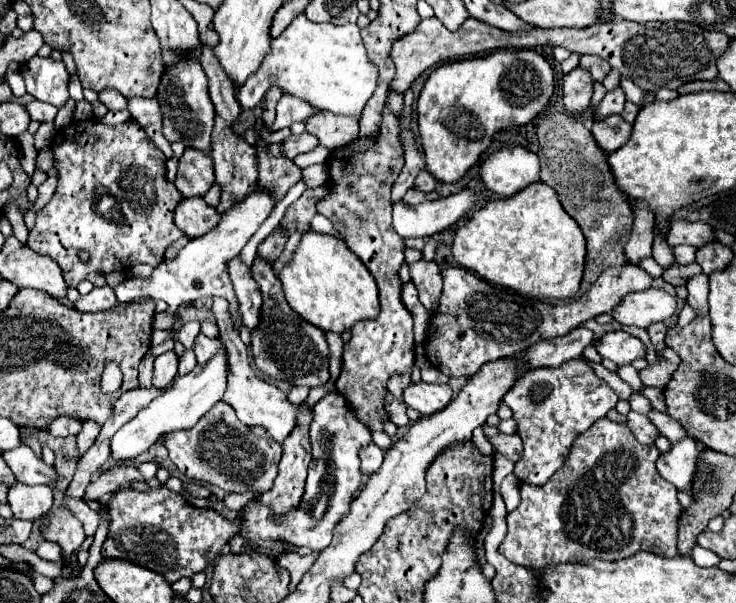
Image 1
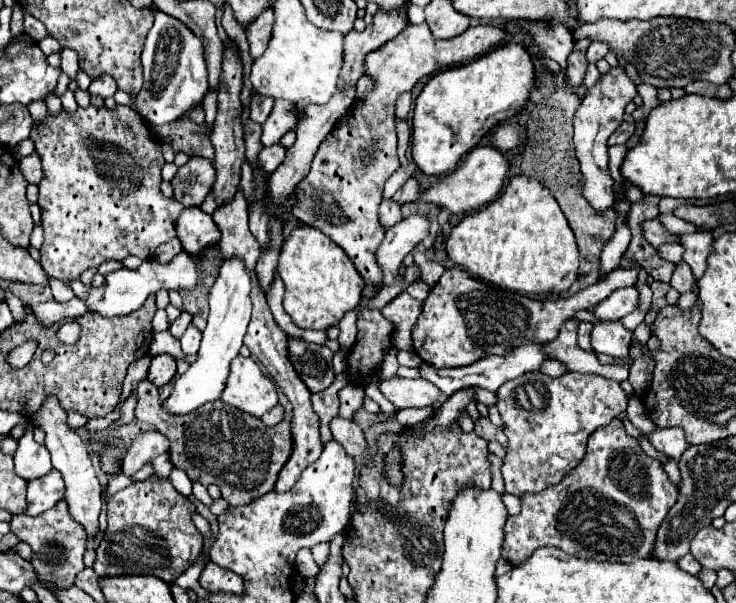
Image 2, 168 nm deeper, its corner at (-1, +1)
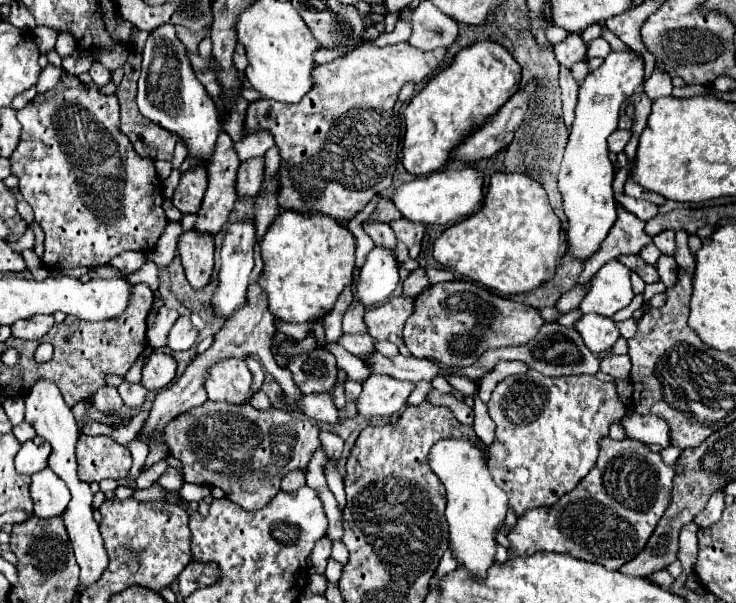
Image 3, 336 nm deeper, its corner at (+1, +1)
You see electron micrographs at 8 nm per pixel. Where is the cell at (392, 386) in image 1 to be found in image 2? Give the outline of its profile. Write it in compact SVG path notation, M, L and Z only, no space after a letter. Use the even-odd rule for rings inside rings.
M392 347L388 353L386 353L386 357L384 357L384 363L382 363L382 371L378 373L378 377L380 379L392 379L392 377L396 377L398 375L398 361L396 361L396 349Z

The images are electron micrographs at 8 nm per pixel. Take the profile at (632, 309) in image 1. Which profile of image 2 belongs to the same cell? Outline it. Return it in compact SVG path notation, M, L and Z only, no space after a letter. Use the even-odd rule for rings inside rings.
M624 287L604 299L600 307L594 309L594 315L602 321L620 321L624 315L636 311L640 305L640 293L636 287Z

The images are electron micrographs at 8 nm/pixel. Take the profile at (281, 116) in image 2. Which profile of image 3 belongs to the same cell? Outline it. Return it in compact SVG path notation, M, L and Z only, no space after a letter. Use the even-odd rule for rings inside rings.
M260 131L256 135L246 135L242 141L234 143L234 149L240 157L240 161L248 161L252 157L264 157L264 153L272 147L272 135L268 131Z

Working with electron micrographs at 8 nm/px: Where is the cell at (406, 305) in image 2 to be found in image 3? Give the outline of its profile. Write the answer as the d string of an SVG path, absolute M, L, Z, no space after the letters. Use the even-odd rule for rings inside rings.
M400 295L378 307L372 307L364 313L364 323L368 335L374 339L386 339L396 345L402 345L402 327L408 315L412 313L414 299Z

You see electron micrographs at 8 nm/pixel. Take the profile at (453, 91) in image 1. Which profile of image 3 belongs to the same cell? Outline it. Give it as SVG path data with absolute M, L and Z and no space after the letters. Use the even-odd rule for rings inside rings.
M480 41L462 49L454 61L434 75L404 111L406 135L402 165L412 175L428 175L442 169L452 149L474 131L486 117L494 115L520 87L520 65L494 41Z

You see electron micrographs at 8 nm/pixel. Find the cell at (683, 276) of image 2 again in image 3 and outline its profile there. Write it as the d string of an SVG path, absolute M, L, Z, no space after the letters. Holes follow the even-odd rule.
M660 255L660 259L656 261L656 269L658 269L658 275L660 275L660 281L666 285L666 287L672 287L672 283L676 283L676 261L674 257L668 257L668 255Z

